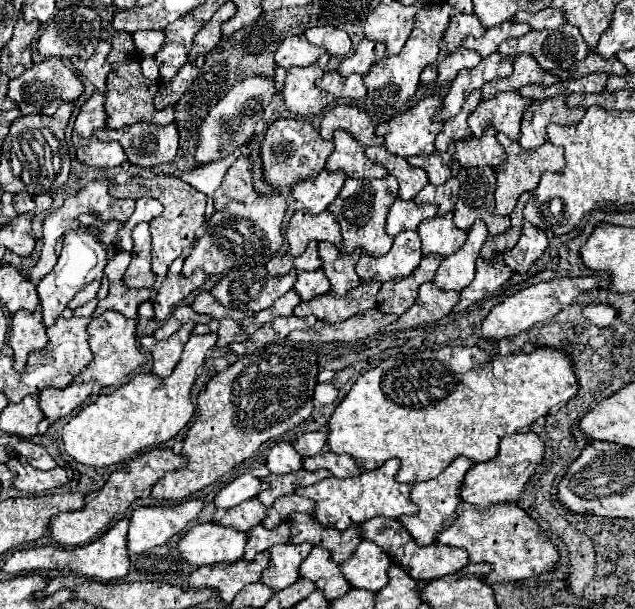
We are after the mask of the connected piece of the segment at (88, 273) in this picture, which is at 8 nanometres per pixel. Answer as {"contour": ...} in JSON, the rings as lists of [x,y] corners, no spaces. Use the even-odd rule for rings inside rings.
{"contour":[[[68,230],[64,234],[64,246],[56,266],[36,286],[46,328],[50,328],[56,322],[56,318],[62,314],[66,304],[76,296],[80,288],[90,284],[94,278],[102,278],[106,264],[108,264],[108,250],[104,250],[102,242],[92,234],[88,234],[88,230]]]}

